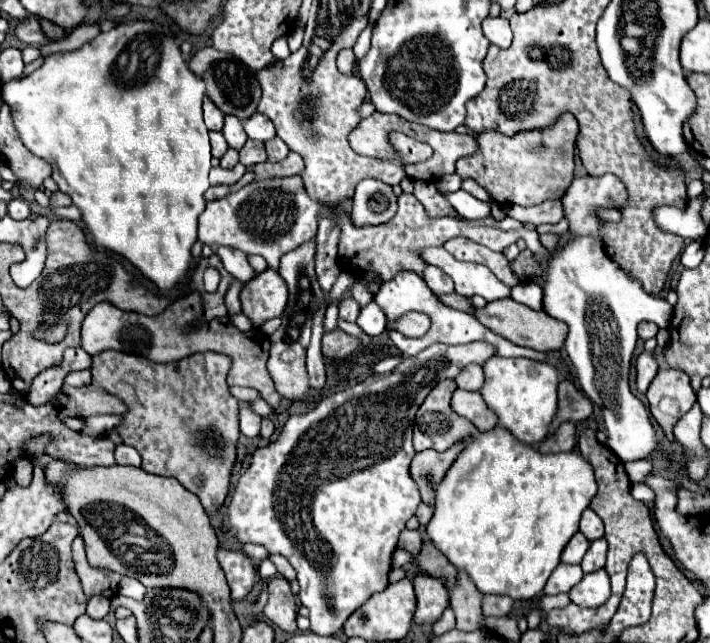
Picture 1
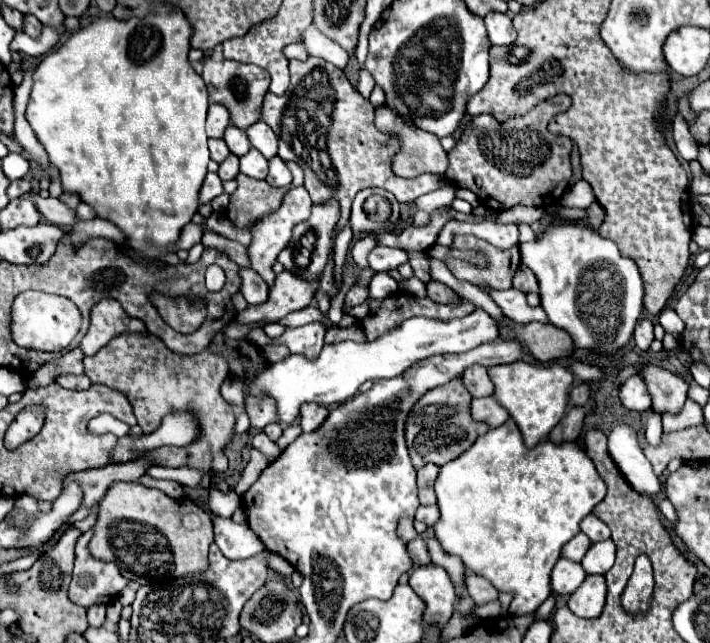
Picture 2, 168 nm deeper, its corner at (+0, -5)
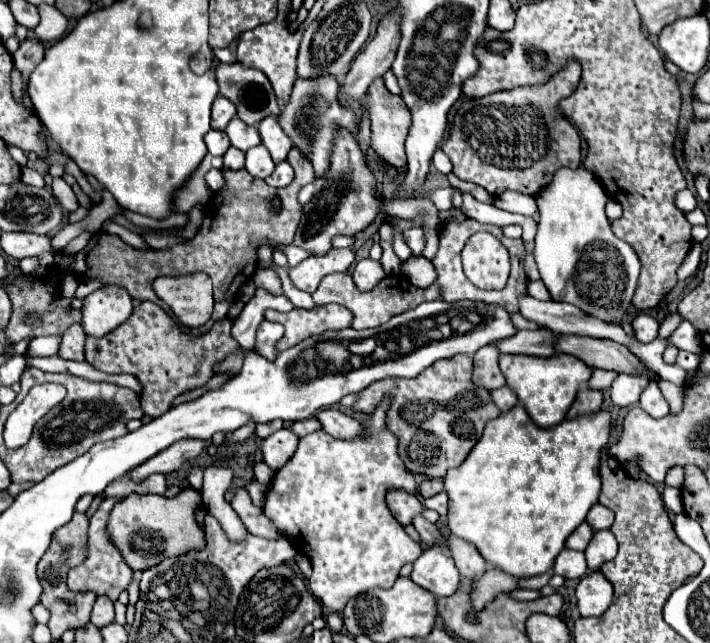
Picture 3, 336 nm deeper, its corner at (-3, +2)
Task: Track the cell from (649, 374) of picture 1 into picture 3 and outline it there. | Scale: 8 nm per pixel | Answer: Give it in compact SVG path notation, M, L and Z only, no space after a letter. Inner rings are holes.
M618 374L616 380L612 382L610 394L612 394L612 402L616 406L634 406L640 400L640 394L644 392L644 388L648 386L650 378L646 374Z

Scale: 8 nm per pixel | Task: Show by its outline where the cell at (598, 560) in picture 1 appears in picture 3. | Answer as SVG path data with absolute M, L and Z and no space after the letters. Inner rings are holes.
M598 530L594 532L588 548L586 548L586 562L590 570L598 570L604 562L612 560L618 552L618 544L616 538L610 530Z

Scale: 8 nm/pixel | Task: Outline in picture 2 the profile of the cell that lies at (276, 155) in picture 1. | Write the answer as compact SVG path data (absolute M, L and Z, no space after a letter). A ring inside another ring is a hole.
M279 155L269 159L269 175L265 181L269 181L269 185L273 187L285 187L291 183L291 171L287 169L285 161Z

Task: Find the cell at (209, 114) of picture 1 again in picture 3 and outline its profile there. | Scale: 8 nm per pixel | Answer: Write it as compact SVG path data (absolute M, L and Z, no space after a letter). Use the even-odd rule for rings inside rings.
M218 96L212 104L212 128L224 130L234 116L236 116L234 104L230 100L226 100L224 96Z

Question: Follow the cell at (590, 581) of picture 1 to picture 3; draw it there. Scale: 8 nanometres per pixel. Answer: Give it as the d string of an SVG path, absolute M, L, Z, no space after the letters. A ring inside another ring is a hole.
M588 572L576 588L576 598L582 616L602 616L602 612L612 604L614 588L602 572Z

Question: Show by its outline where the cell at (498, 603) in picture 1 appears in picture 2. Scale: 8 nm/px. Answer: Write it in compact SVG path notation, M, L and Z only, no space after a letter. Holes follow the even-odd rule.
M467 571L467 575L465 575L465 587L469 591L469 597L477 605L485 605L485 603L491 603L491 601L499 599L499 591L487 579L477 577L471 571Z

